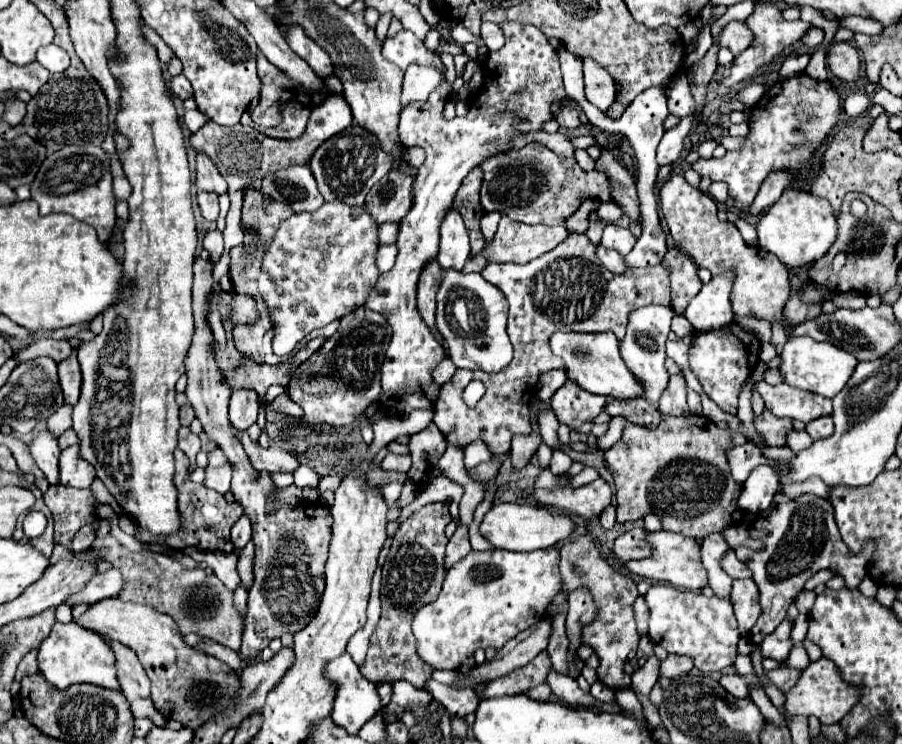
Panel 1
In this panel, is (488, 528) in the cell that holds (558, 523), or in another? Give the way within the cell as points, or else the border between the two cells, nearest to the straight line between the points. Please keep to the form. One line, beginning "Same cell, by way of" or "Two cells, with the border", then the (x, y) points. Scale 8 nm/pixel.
Same cell, by way of (523, 524)

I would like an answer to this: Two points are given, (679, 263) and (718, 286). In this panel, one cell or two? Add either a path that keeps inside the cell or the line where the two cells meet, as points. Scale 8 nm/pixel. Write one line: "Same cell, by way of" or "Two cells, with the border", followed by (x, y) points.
Two cells, with the border (684, 314), (687, 305), (690, 303), (690, 300), (693, 300), (693, 297), (696, 297), (697, 293), (701, 290), (702, 284)

